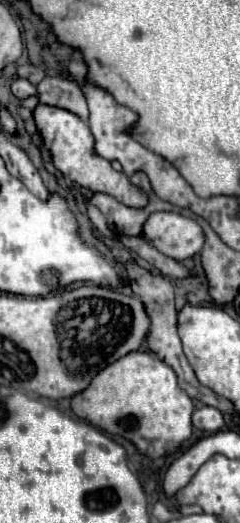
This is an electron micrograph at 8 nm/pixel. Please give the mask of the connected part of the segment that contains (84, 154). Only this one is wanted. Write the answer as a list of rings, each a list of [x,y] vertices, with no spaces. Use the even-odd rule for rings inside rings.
[[[37,105],[33,111],[33,119],[37,125],[37,133],[45,145],[45,149],[51,153],[53,165],[65,175],[71,177],[77,185],[93,191],[93,193],[107,193],[115,197],[119,203],[139,209],[147,205],[147,197],[143,191],[133,187],[127,179],[127,175],[117,173],[109,161],[93,155],[93,137],[85,121],[81,121],[75,113],[59,109],[59,107],[49,107],[49,105]]]

